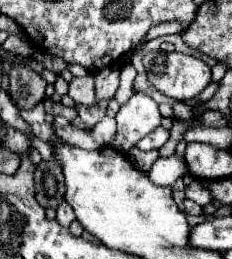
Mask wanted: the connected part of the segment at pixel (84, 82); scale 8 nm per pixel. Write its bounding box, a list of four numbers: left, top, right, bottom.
[69,75,95,105]

